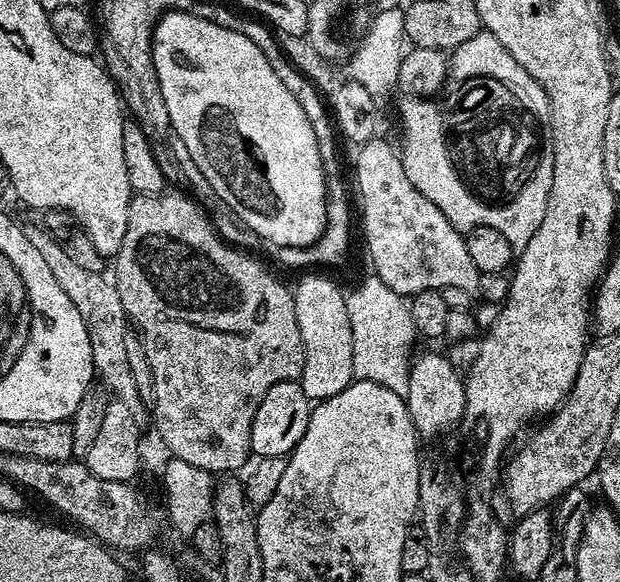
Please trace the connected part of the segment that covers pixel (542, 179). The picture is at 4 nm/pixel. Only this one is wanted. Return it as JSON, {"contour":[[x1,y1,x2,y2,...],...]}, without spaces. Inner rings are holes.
{"contour":[[486,29,450,52,449,75,452,80,465,82,460,85,452,107,438,111,430,98,402,100,399,119,403,122,401,158,405,177,445,213,454,227,492,227,505,236,513,249,522,249,529,245,529,237,537,233,537,225,545,217,545,205,553,185,549,97,534,77,513,61,505,45],[485,73,495,73,487,81,491,87,499,87,500,95,491,91,491,99,483,103,483,111,489,116,487,123,491,123,491,127,483,127,487,135,483,139,471,139,475,135,476,118,467,119,467,101,473,88,469,81,485,80]]}

